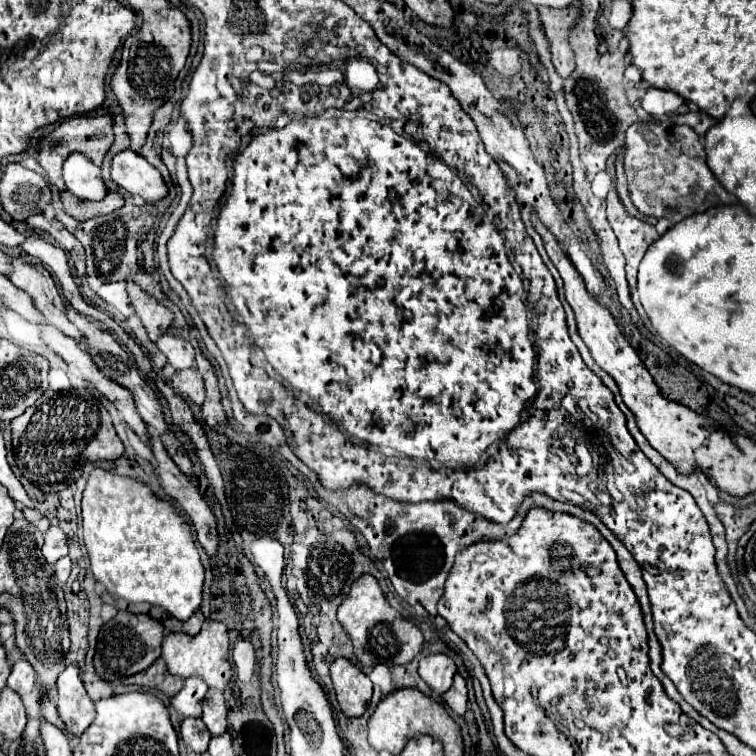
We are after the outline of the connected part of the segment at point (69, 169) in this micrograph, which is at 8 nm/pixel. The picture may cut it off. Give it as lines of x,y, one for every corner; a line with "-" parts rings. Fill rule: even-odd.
71,154
63,164
63,178
67,188
81,200
103,200
107,186
101,178
101,168
85,154

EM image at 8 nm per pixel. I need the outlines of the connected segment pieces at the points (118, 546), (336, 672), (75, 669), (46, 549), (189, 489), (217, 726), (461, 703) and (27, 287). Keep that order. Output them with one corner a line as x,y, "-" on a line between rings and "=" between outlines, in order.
93,468
83,492
83,540
95,578
103,582
107,592
115,598
161,606
177,620
187,620
201,606
203,564
195,548
193,532
173,504
157,498
147,484
103,468
=
337,658
331,664
331,680
341,710
347,716
361,716
367,710
373,694
369,676
363,674
347,658
=
69,664
57,680
57,710
67,730
81,736
95,718
95,706
87,696
83,680
79,678
79,666
=
51,526
45,532
45,544
43,544
43,556
49,564
55,564
59,558
67,556
67,538
65,532
57,526
=
157,436
151,438
151,450
159,462
159,480
163,490
181,504
181,508
189,514
195,532
197,532
197,540
201,542
201,546
205,548
205,552
209,554
209,558
217,556
217,548
219,548
219,532
217,532
217,518
211,510
211,506
203,500
203,496
199,494
197,486
191,484
191,480
175,466
175,462
169,458
167,450
163,448
161,440
=
209,688
203,700
203,722
207,724
211,736
223,734
227,730
227,704
221,690
=
455,674
453,686
443,694
443,700
455,714
463,714
467,708
467,686
461,674
=
21,258
13,260
13,274
9,276
9,280
25,290
35,306
41,310
41,314
45,316
47,324
55,326
57,330
61,330
65,336
75,338
77,342
83,342
85,336
81,330
77,330
69,318
67,318
67,306
63,302
63,298
59,296
59,290
51,278
51,274
43,272
39,266
33,266
29,262
23,262

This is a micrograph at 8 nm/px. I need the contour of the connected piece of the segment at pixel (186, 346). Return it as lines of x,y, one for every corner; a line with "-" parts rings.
163,334
157,342
157,348
167,356
167,360
177,368
177,370
185,370
193,366
195,360
195,350
193,346
179,334

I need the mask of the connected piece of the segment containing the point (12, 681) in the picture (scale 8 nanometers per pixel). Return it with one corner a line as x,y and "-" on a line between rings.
17,660
13,664
13,672
7,678
7,686
21,696
27,696
35,688
35,670
27,660

